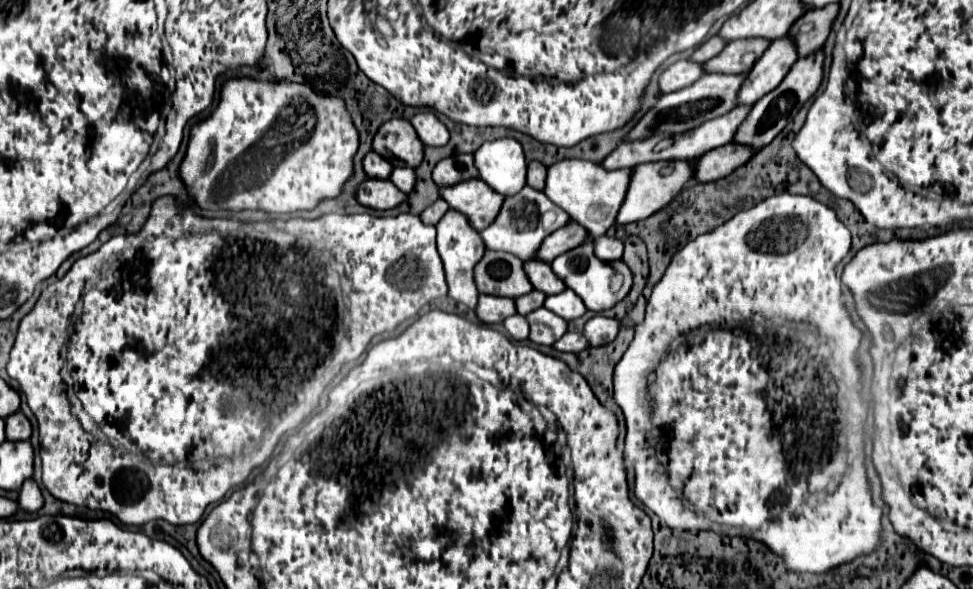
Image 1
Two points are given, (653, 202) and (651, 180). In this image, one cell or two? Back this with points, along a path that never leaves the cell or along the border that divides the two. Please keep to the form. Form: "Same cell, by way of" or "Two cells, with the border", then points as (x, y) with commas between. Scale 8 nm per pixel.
Same cell, by way of (653, 191)

